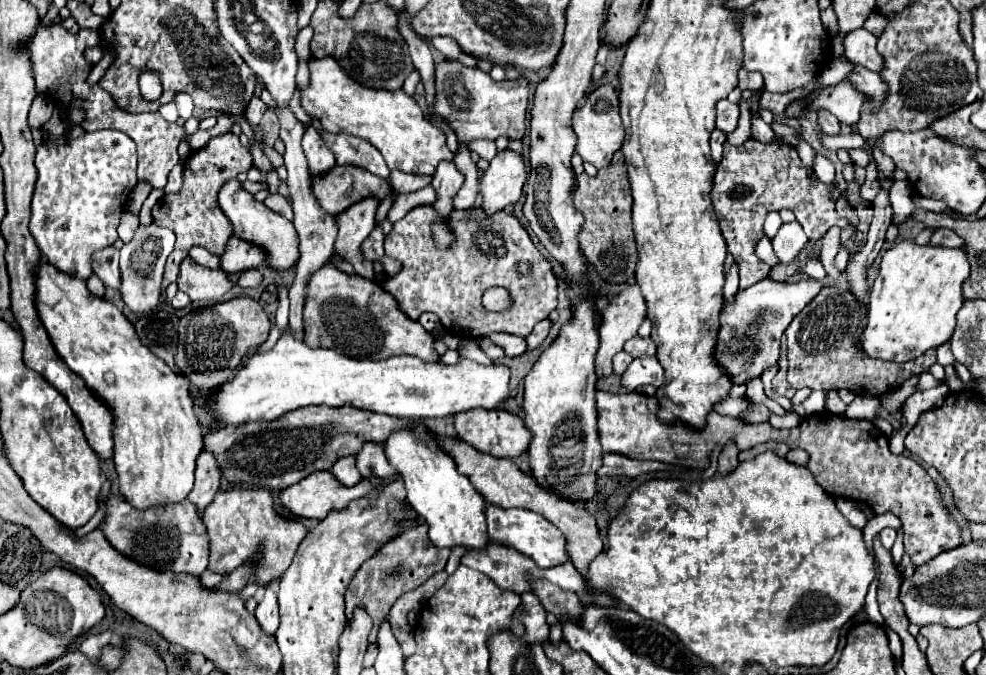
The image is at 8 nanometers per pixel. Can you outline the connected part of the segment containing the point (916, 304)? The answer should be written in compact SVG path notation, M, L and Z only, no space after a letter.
M911 239L895 243L883 253L881 271L869 293L869 323L863 333L863 349L869 357L905 363L951 339L955 315L963 305L961 285L969 277L969 261L963 249L917 245Z

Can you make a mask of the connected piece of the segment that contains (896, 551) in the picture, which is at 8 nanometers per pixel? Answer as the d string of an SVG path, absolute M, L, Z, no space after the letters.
M899 533L899 535L897 535L897 541L895 541L895 545L893 545L891 553L893 553L893 561L895 561L895 565L897 565L897 567L899 567L899 571L901 571L901 579L905 579L903 569L901 569L901 557L903 557L903 533Z

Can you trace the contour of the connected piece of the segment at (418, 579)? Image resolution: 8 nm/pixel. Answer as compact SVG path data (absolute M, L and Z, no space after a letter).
M419 521L417 527L401 533L395 541L387 543L377 555L373 555L369 561L365 561L359 569L359 573L353 577L347 593L345 593L345 603L347 603L347 617L355 611L355 607L365 609L371 619L373 619L373 629L369 633L369 643L377 643L377 631L379 631L379 621L387 617L389 609L393 603L407 591L423 585L431 575L439 573L445 569L449 557L449 549L435 549L427 537L427 523Z

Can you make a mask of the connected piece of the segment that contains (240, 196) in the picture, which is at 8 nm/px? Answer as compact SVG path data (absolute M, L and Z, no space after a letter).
M233 179L233 181L223 185L223 189L219 193L219 205L221 205L223 213L233 223L233 235L237 239L253 243L253 245L257 245L265 251L265 255L267 255L265 265L267 267L271 267L275 271L287 271L297 263L297 259L299 259L299 239L297 239L297 231L295 231L293 223L287 221L285 217L281 217L279 213L267 209L263 203L257 203L251 193L241 189L239 181Z

